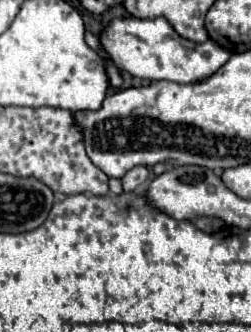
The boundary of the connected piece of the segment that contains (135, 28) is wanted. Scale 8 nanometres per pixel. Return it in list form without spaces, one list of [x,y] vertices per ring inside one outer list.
[[[163,17],[157,19],[113,19],[101,35],[101,45],[111,55],[113,63],[129,71],[135,77],[149,81],[175,81],[175,83],[197,83],[215,75],[231,57],[231,53],[219,43],[207,39],[205,43],[193,43],[177,35],[171,23]]]

